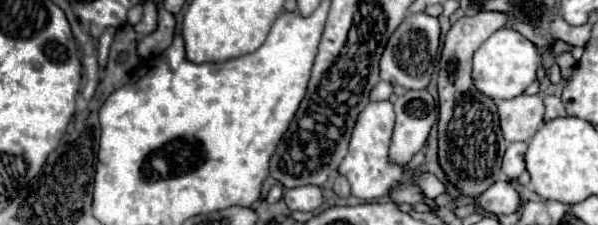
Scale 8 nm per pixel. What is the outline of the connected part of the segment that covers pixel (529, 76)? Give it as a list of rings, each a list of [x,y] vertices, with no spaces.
[[[504,26],[492,33],[474,53],[474,85],[478,91],[492,99],[514,99],[522,95],[532,81],[536,81],[540,63],[542,57],[538,47],[534,47],[534,43],[530,43],[512,27]]]

